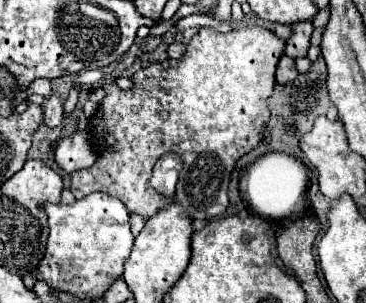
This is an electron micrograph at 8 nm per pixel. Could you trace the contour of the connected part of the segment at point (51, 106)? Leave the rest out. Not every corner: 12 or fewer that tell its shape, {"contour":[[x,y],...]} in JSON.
{"contour":[[57,93],[45,99],[43,121],[57,127],[65,119],[63,99]]}

